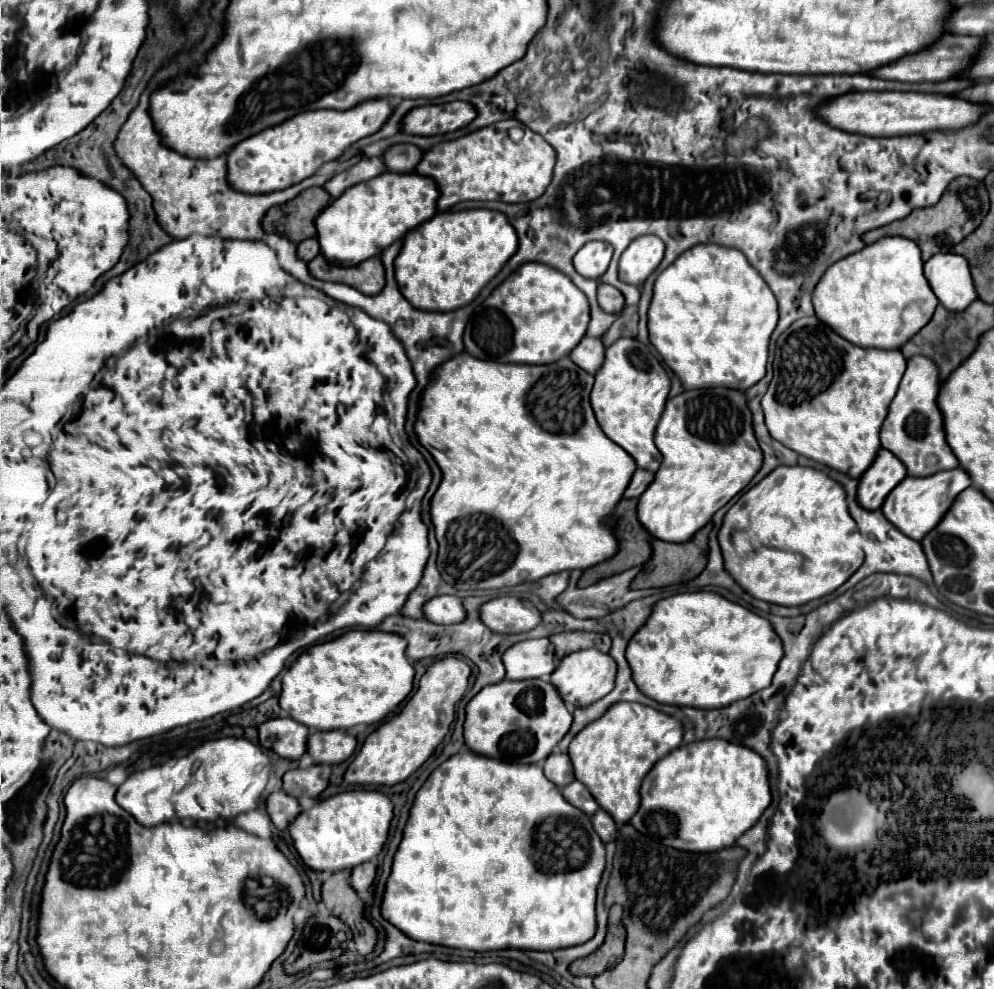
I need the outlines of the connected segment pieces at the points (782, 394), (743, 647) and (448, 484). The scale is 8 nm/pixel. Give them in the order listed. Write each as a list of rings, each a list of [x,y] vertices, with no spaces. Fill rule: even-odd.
[[[817,316],[799,318],[777,340],[773,380],[761,402],[769,434],[805,458],[841,470],[851,478],[861,478],[861,474],[873,464],[873,458],[881,450],[879,430],[905,368],[907,360],[901,350],[861,348],[835,334]]]
[[[685,592],[657,602],[649,622],[627,646],[627,662],[641,692],[661,704],[693,708],[723,708],[767,688],[781,658],[781,638],[777,638],[771,622],[715,592]]]
[[[461,352],[437,368],[431,386],[423,394],[415,430],[419,442],[433,454],[433,458],[437,460],[443,472],[443,480],[431,498],[431,520],[439,542],[437,568],[447,584],[451,584],[457,590],[493,590],[503,586],[515,586],[563,570],[587,570],[599,562],[605,562],[617,552],[617,540],[613,538],[613,532],[609,530],[605,518],[613,514],[617,502],[623,498],[623,492],[629,486],[631,476],[635,474],[637,464],[619,444],[615,444],[605,436],[599,422],[595,420],[593,408],[589,404],[593,382],[595,378],[589,372],[581,370],[575,362],[571,362],[571,358],[561,358],[559,362],[545,364],[545,366],[529,366],[529,364],[497,364]]]

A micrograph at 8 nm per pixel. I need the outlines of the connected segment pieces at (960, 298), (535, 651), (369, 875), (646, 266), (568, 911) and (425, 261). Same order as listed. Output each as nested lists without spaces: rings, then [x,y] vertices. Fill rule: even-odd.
[[[961,254],[933,256],[925,262],[925,278],[939,302],[951,312],[961,312],[977,300],[969,264]]]
[[[533,638],[517,642],[503,654],[509,680],[545,678],[555,670],[553,660],[555,650],[549,638]]]
[[[363,862],[351,870],[351,886],[363,896],[367,888],[373,884],[377,874],[377,866],[373,862]]]
[[[639,236],[621,254],[619,278],[627,284],[641,286],[659,266],[665,254],[665,244],[657,236]]]
[[[463,750],[451,756],[449,760],[445,760],[437,770],[433,770],[427,782],[423,784],[423,788],[417,792],[409,822],[403,832],[403,840],[393,858],[393,870],[387,880],[381,914],[387,922],[397,926],[409,938],[429,944],[441,944],[449,948],[475,950],[475,952],[505,950],[505,948],[559,950],[565,946],[579,946],[581,942],[593,938],[593,930],[597,930],[597,918],[595,918],[597,886],[601,882],[603,870],[605,870],[605,844],[593,830],[591,818],[563,798],[561,790],[545,778],[543,768],[539,764],[509,764]]]
[[[497,210],[439,212],[411,230],[395,258],[395,280],[401,294],[419,310],[451,312],[467,306],[517,252],[517,234]]]

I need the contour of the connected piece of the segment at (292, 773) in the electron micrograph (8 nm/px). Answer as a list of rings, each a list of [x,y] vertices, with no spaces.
[[[309,766],[309,768],[293,768],[283,776],[283,790],[295,798],[309,796],[317,798],[325,788],[327,780],[323,778],[321,766]]]

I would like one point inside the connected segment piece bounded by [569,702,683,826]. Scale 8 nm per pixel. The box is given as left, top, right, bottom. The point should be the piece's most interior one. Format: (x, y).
(611, 756)

